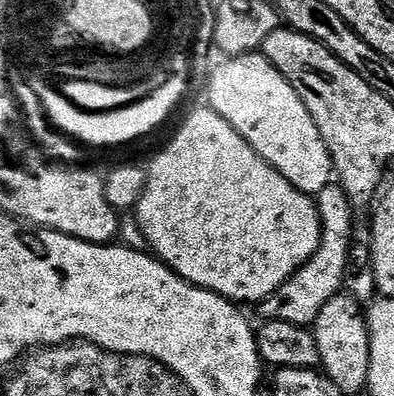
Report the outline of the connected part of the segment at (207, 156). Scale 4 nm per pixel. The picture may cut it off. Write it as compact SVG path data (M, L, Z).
M193 111L151 167L146 167L147 183L139 198L137 221L150 253L180 278L233 303L258 304L317 252L323 235L319 208L312 195L293 188L225 119L216 113L211 118L201 119L200 112Z

